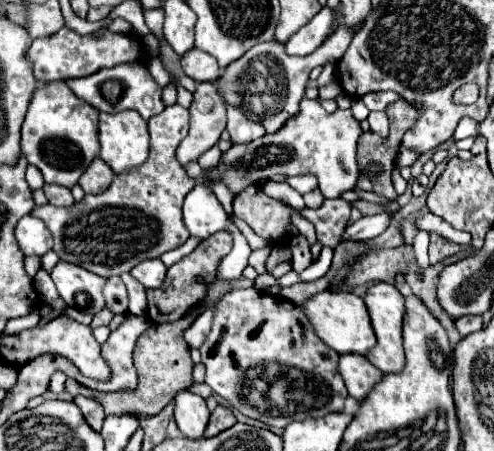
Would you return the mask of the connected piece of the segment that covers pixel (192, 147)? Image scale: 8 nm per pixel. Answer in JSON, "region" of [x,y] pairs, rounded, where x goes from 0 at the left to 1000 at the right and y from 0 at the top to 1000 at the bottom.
{"region":[[[425,182],[401,186],[385,235],[385,288],[381,302],[356,328],[356,355],[364,368],[397,359],[429,319],[441,315],[457,284],[457,231]]]}

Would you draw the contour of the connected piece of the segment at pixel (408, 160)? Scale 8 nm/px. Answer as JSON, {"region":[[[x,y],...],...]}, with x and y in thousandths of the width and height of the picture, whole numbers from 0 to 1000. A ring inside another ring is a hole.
{"region":[[[810,324],[806,333],[806,350],[802,350],[802,368],[834,368],[834,359],[846,350],[846,337],[822,333],[818,324]]]}

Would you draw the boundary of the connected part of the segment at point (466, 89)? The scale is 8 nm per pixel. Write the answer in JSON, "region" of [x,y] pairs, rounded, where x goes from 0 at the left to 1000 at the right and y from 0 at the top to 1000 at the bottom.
{"region":[[[939,186],[915,208],[915,222],[927,231],[955,231],[964,217],[968,217],[968,191],[960,186]]]}

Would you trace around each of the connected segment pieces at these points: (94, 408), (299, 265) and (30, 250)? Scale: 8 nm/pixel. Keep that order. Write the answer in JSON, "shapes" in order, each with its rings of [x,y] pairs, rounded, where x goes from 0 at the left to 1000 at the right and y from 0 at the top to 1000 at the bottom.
{"shapes":[[[[154,878],[150,891],[162,900],[174,936],[178,936],[194,958],[202,958],[206,936],[211,936],[211,922],[215,922],[215,918],[211,918],[211,900],[206,900],[202,891],[194,891],[194,887],[174,882],[174,878]]],[[[595,523],[595,537],[591,537],[587,554],[591,554],[591,594],[599,603],[611,603],[615,594],[623,594],[632,585],[628,541],[619,537],[615,523]]],[[[49,479],[32,501],[32,532],[49,568],[89,568],[97,554],[105,554],[105,528],[93,510],[89,492],[77,483]]]]}

